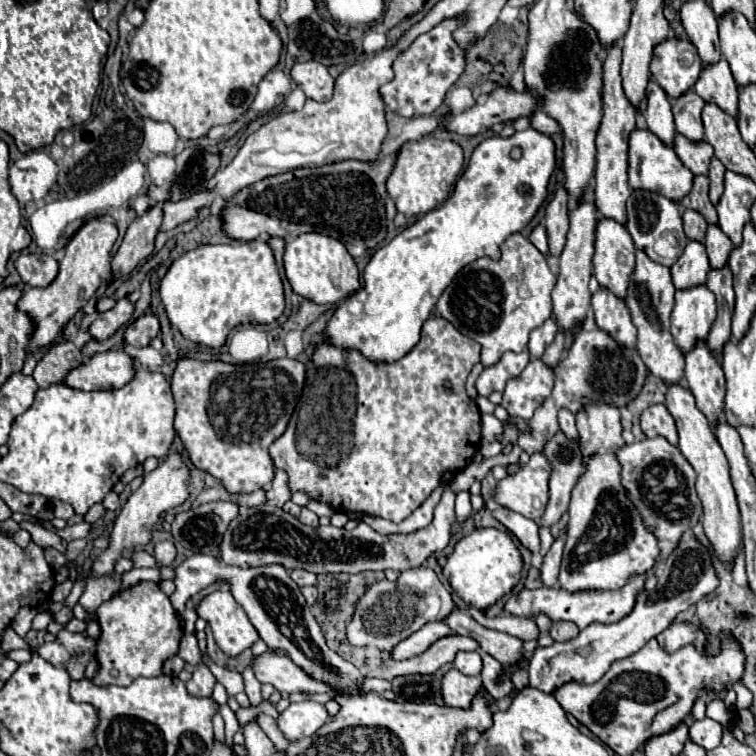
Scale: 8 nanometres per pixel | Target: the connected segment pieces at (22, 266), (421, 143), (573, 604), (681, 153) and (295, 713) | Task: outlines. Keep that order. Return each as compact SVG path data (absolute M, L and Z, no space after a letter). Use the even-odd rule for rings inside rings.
M27 253L19 255L15 267L29 287L47 287L57 277L57 261L51 255Z
M423 137L419 141L409 141L399 149L397 165L387 181L389 197L395 201L395 207L405 217L425 215L439 205L445 203L445 199L451 195L453 185L461 173L463 167L463 149L449 139L437 139L437 137Z
M661 553L657 563L645 571L645 573L637 573L631 575L629 581L617 589L617 591L581 591L581 593L567 593L561 587L541 587L535 591L523 589L519 595L511 597L505 605L505 611L511 611L517 617L531 617L537 613L547 613L551 617L551 621L573 621L579 625L579 629L585 629L591 623L617 623L621 621L625 615L629 615L629 611L633 611L635 607L635 599L637 595L643 591L645 581L655 575L657 565L661 565L665 561L665 555Z
M677 133L675 145L673 145L677 157L681 163L693 173L693 175L707 175L709 171L709 161L713 157L713 147L707 141L701 143L691 143L683 135Z
M301 701L301 703L291 703L289 709L279 715L277 723L289 741L297 741L297 739L313 735L329 719L331 717L323 703Z

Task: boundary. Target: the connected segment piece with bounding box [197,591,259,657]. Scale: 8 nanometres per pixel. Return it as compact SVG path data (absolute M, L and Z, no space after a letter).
M229 591L209 593L199 603L197 615L211 625L215 643L227 657L239 657L259 641L257 629Z

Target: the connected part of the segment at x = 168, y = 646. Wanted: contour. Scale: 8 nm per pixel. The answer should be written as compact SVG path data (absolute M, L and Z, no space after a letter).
M139 581L137 585L123 589L111 601L103 603L97 611L97 621L101 627L101 637L95 647L97 659L97 675L91 679L97 685L129 685L137 677L157 677L163 673L163 663L179 653L179 643L183 637L183 627L177 611L173 609L169 597L159 589L157 583Z

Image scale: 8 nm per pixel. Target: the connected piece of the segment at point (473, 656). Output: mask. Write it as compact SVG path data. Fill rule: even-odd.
M469 651L469 653L457 653L455 661L453 661L455 669L459 669L463 675L481 675L481 667L483 667L483 661L481 661L481 655L479 651Z

